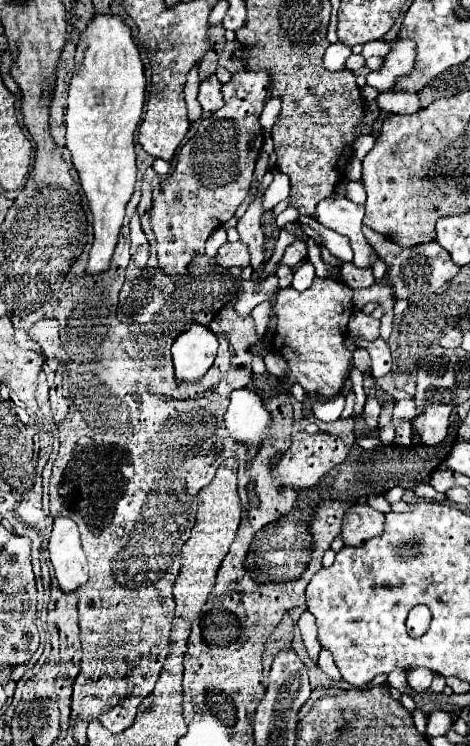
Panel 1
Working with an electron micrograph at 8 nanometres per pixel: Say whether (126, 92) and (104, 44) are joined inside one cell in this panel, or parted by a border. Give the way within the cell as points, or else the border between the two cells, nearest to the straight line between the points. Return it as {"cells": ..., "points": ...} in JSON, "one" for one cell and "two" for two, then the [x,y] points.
{"cells":"one","points":[[115,69]]}

